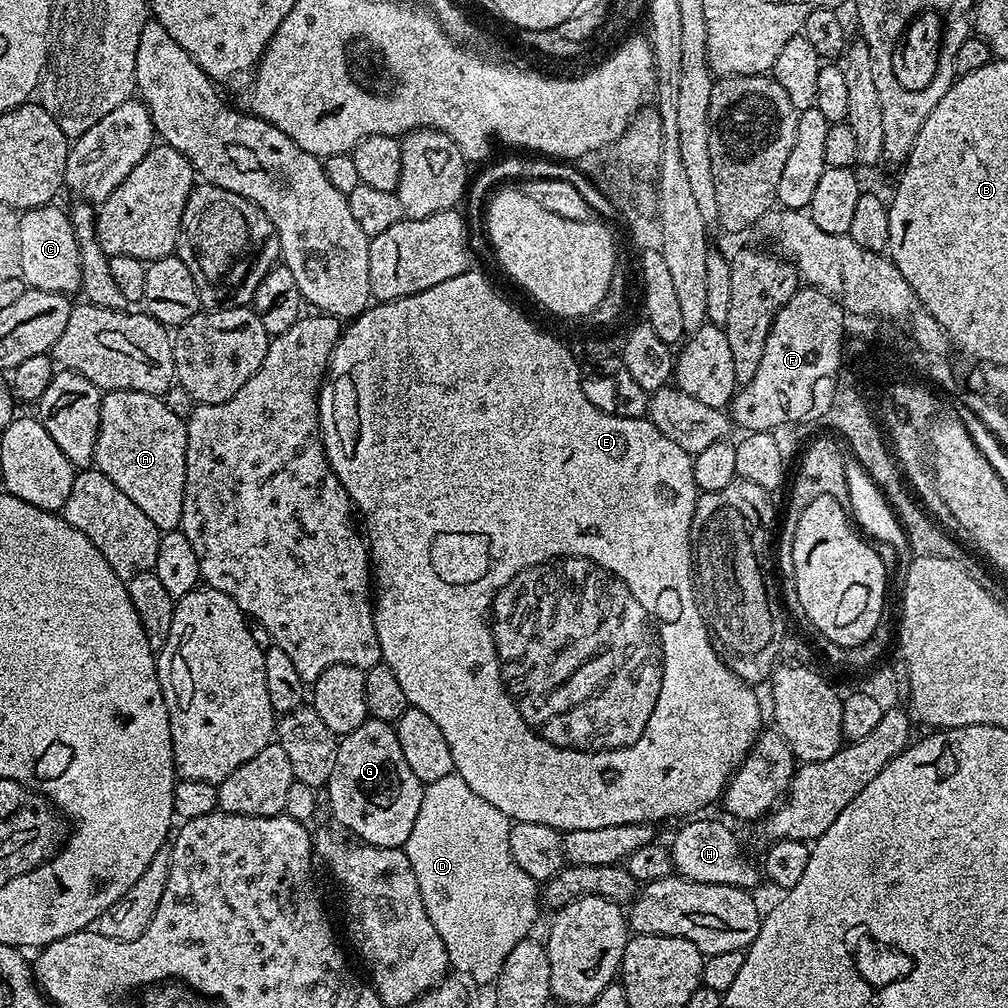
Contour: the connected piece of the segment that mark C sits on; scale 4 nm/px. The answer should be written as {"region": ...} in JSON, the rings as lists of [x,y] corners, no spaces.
{"region":[[[55,203],[19,213],[19,245],[22,250],[22,279],[30,288],[74,294],[80,292],[82,266],[71,215]]]}

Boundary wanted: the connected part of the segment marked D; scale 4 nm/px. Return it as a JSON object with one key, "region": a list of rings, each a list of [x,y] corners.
{"region":[[[453,774],[424,784],[422,806],[418,806],[414,830],[410,830],[410,838],[403,846],[410,858],[414,878],[418,878],[426,918],[434,922],[434,930],[438,930],[438,938],[442,938],[442,946],[446,946],[449,965],[476,984],[491,985],[495,981],[507,955],[531,933],[528,931],[536,920],[538,884],[511,856],[511,830],[508,816],[502,814],[498,806],[490,806],[486,798],[478,798],[462,777]]]}

